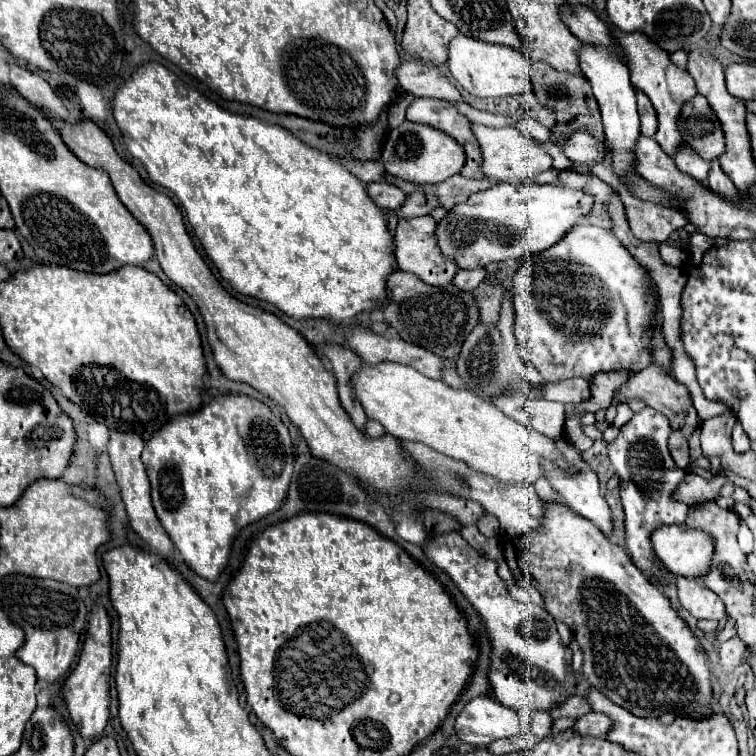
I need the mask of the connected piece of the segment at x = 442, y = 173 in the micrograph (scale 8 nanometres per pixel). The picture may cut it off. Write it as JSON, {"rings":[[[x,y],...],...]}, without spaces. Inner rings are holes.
{"rings":[[[405,120],[399,128],[389,130],[381,150],[381,162],[395,178],[413,184],[439,184],[461,172],[465,156],[463,148],[459,148],[451,136],[443,136],[443,132],[435,132],[435,128],[423,128],[423,124],[411,124]]]}

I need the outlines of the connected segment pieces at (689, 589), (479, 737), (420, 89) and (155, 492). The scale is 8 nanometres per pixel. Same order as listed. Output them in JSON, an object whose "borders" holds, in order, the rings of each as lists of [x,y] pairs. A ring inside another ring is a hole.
{"borders":[[[[677,576],[675,586],[679,602],[687,612],[691,612],[691,616],[711,618],[711,620],[721,620],[725,616],[725,606],[719,600],[719,596],[715,596],[715,592],[705,588],[695,578]]],[[[491,696],[471,698],[455,720],[457,738],[473,746],[487,746],[493,740],[515,736],[519,728],[523,726],[517,712]]],[[[419,60],[403,62],[395,70],[397,86],[403,92],[411,92],[415,96],[439,98],[439,100],[463,100],[461,94],[449,80],[431,64],[419,64]]],[[[221,394],[203,408],[173,416],[151,436],[143,450],[143,464],[151,480],[151,498],[169,538],[187,566],[215,582],[225,568],[233,538],[251,522],[279,510],[293,472],[293,444],[287,426],[271,408],[245,394]]]]}

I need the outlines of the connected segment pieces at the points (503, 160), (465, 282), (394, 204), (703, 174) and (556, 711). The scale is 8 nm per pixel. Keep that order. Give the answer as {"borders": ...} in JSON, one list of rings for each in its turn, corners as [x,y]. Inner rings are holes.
{"borders":[[[[471,124],[471,130],[483,152],[483,162],[479,168],[487,178],[495,182],[527,182],[551,168],[551,156],[539,148],[539,142],[531,136],[515,132],[515,128],[489,128]]],[[[475,268],[475,270],[459,270],[457,274],[455,274],[455,278],[453,278],[453,284],[457,286],[457,288],[461,288],[461,290],[473,290],[473,288],[477,288],[479,284],[481,284],[481,280],[485,278],[485,270],[483,268]]],[[[375,182],[375,184],[367,184],[367,194],[371,196],[371,200],[383,208],[383,210],[395,210],[399,208],[399,204],[403,204],[403,200],[407,198],[397,186],[391,186],[387,182]]],[[[683,144],[683,152],[679,152],[679,156],[673,158],[677,168],[689,176],[693,176],[695,180],[701,180],[705,182],[707,176],[709,176],[709,170],[711,170],[711,164],[705,162],[693,148],[689,148],[687,144]]],[[[571,696],[567,702],[563,702],[563,708],[555,706],[549,710],[551,718],[581,718],[585,716],[587,712],[591,712],[591,708],[587,708],[585,700],[581,696]]]]}

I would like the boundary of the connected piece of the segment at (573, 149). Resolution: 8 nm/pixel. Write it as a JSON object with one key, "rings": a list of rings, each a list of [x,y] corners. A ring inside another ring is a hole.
{"rings":[[[575,132],[569,142],[563,146],[563,152],[569,160],[579,162],[579,164],[591,164],[591,162],[601,162],[603,156],[607,156],[607,142],[599,144],[597,140],[591,138],[587,132]]]}

